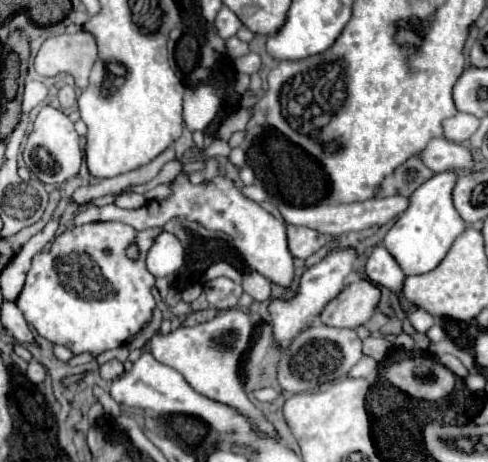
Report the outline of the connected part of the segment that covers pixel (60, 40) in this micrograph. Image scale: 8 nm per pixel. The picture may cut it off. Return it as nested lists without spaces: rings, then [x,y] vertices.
[[[78,31],[74,35],[56,35],[42,43],[34,59],[34,69],[42,77],[68,73],[74,77],[76,87],[86,89],[94,57],[98,57],[98,51],[90,33]]]

